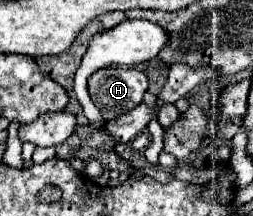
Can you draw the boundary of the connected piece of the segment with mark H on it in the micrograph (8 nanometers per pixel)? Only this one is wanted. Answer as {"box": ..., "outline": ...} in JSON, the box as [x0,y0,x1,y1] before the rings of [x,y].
{"box":[88,69,148,121],"outline":[[[98,69],[88,79],[88,93],[106,121],[140,105],[146,89],[148,79],[136,69]]]}

